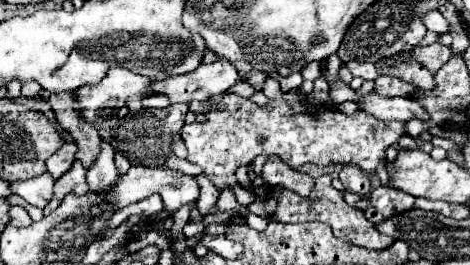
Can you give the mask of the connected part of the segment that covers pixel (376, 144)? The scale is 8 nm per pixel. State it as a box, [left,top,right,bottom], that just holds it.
[181,93,405,207]

